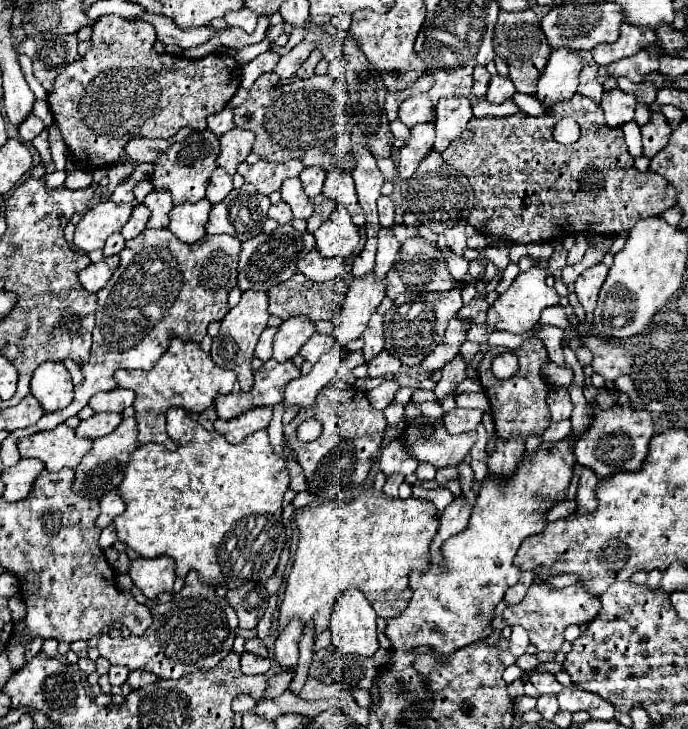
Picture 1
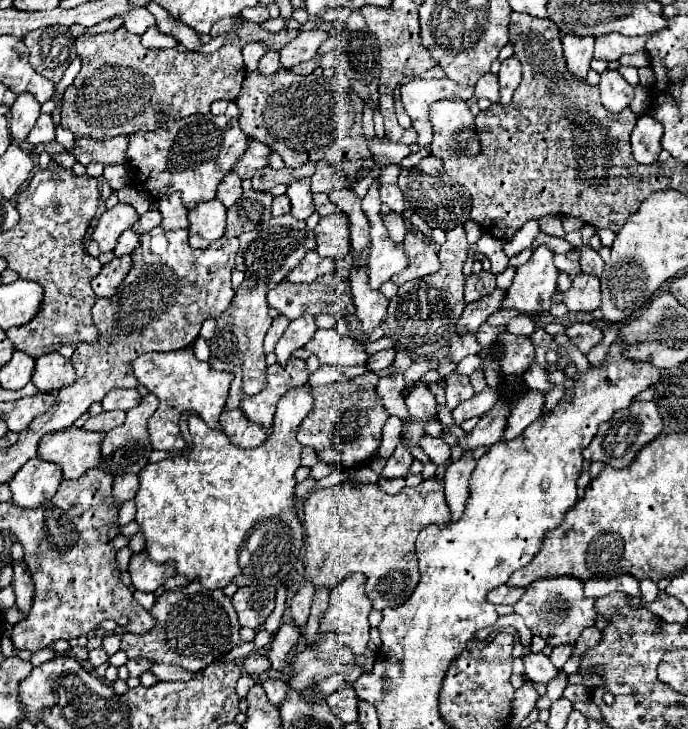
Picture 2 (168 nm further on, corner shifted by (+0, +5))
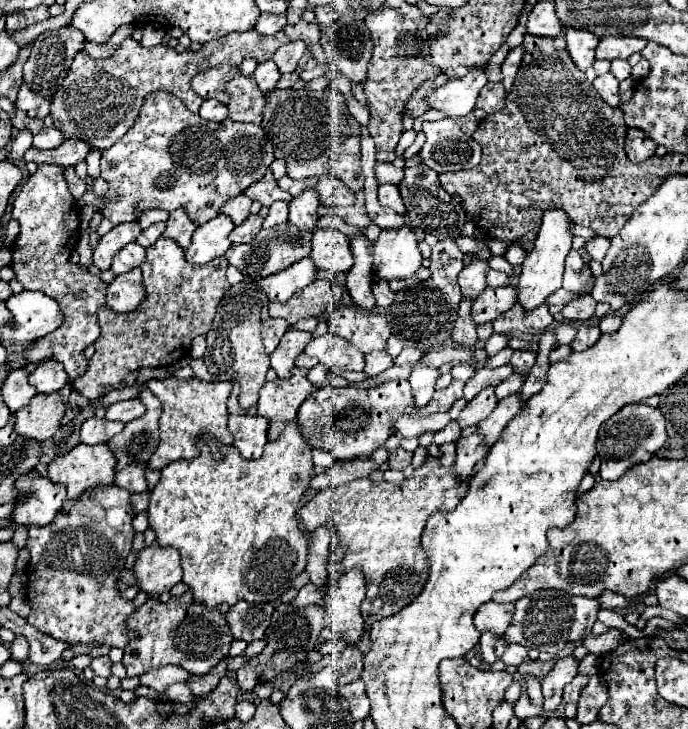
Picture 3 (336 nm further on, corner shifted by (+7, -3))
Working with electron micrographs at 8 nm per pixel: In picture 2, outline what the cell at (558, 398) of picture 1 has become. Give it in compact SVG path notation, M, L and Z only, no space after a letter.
M534 362L528 368L528 372L524 376L524 382L528 384L528 388L532 388L532 390L536 390L540 394L548 394L554 388L554 384L550 382L550 374L538 362Z

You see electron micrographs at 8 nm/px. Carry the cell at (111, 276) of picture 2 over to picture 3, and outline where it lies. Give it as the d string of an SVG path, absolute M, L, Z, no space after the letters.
M141 268L117 276L107 288L107 306L115 312L133 312L145 300Z

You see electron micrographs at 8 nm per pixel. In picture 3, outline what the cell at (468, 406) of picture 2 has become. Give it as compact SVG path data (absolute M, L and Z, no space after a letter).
M489 386L483 392L479 392L459 414L457 422L461 428L465 426L477 426L481 420L485 420L493 408L497 406L497 398L495 398L495 390Z

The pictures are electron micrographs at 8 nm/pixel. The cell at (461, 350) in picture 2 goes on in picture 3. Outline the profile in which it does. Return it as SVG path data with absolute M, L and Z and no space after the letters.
M465 298L459 304L459 318L457 318L453 334L451 334L457 344L475 344L477 342L475 324L471 318L471 306L473 306L473 300L465 300Z

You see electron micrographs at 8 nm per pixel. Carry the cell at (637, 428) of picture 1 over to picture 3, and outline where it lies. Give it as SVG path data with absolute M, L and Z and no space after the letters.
M635 402L629 406L623 406L617 414L613 414L607 424L599 428L597 438L597 454L601 458L601 478L603 480L619 480L623 472L639 462L651 460L661 446L667 442L667 430L665 430L665 416L659 408L647 406L643 402Z

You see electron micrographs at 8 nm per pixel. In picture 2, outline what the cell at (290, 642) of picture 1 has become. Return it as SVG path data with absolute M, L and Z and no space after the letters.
M302 584L300 590L296 592L296 596L292 598L290 610L292 610L292 618L296 626L304 626L308 616L310 616L310 604L312 604L312 596L314 596L314 586L312 584Z

